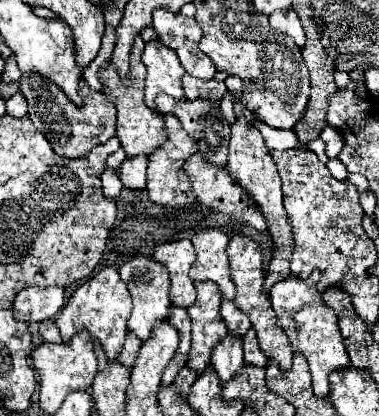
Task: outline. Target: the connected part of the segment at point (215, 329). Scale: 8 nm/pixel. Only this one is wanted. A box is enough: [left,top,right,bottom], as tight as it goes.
[187,281,227,375]

